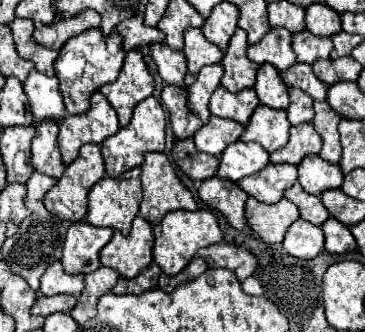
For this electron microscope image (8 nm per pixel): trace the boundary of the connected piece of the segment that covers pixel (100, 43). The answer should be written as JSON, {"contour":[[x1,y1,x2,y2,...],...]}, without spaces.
{"contour":[[90,28,74,38,70,38,64,48,60,50,60,56,56,60,56,76,60,80,60,90,64,94,64,106,70,114,82,114,90,106,90,96,100,90,104,84,114,82,120,74,120,68,124,64,124,48,122,48,122,36,118,32,112,32,108,36,102,34,100,28]]}

